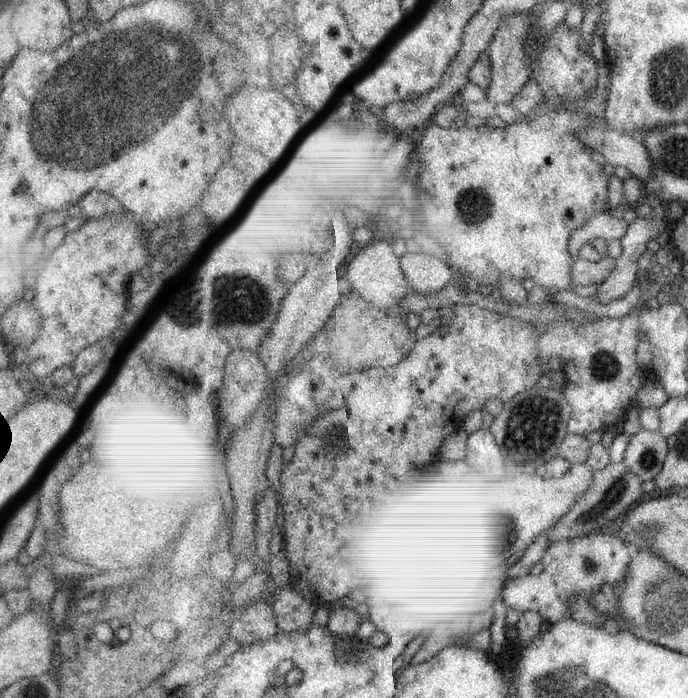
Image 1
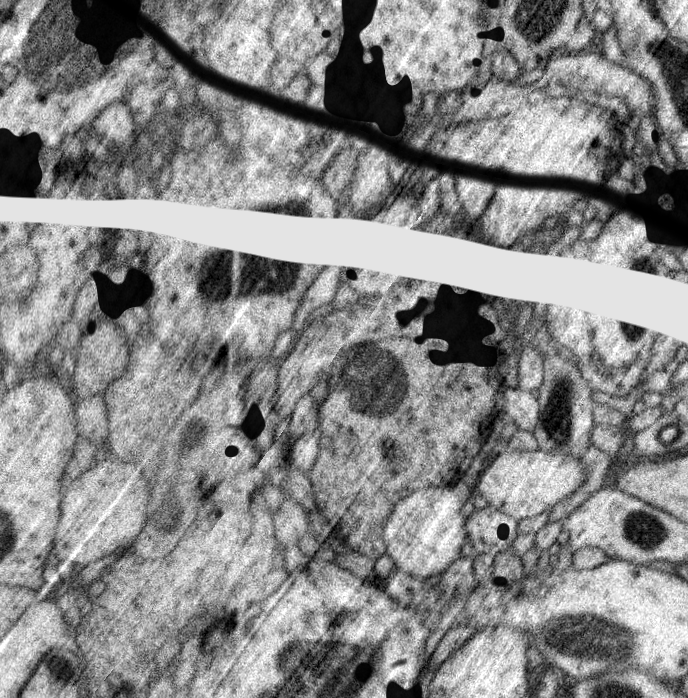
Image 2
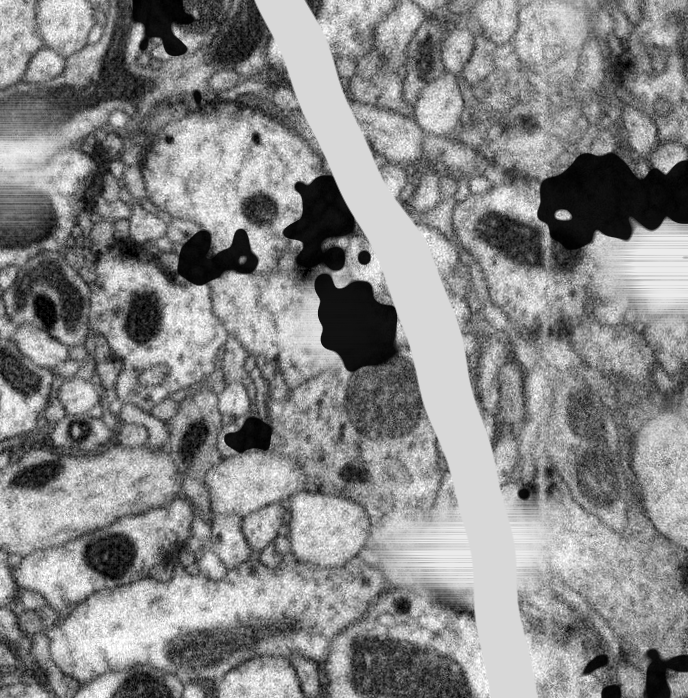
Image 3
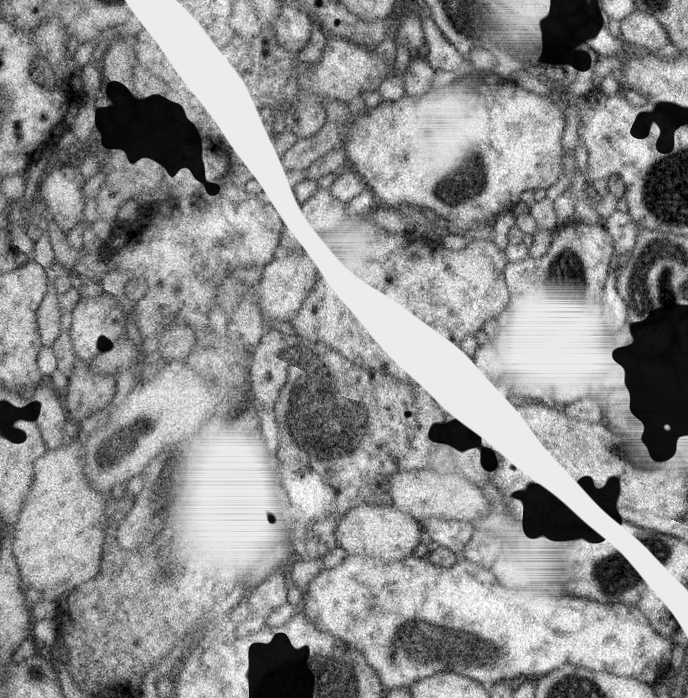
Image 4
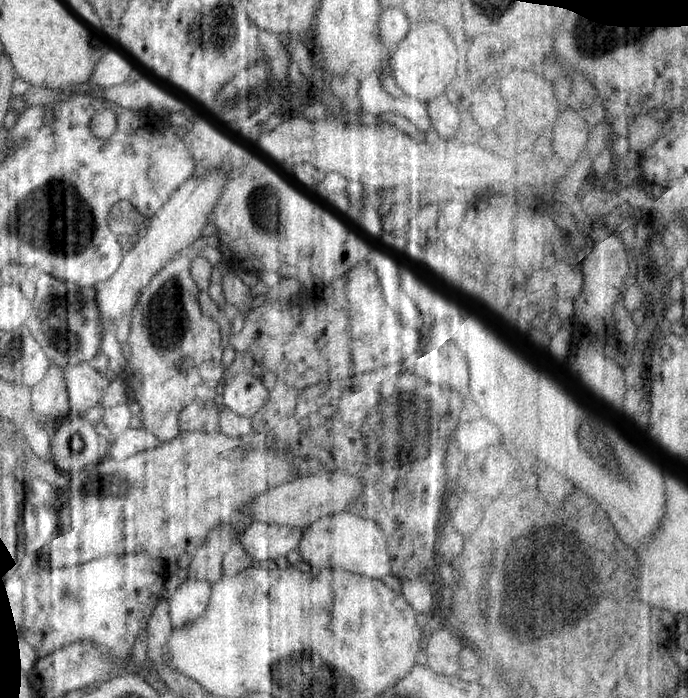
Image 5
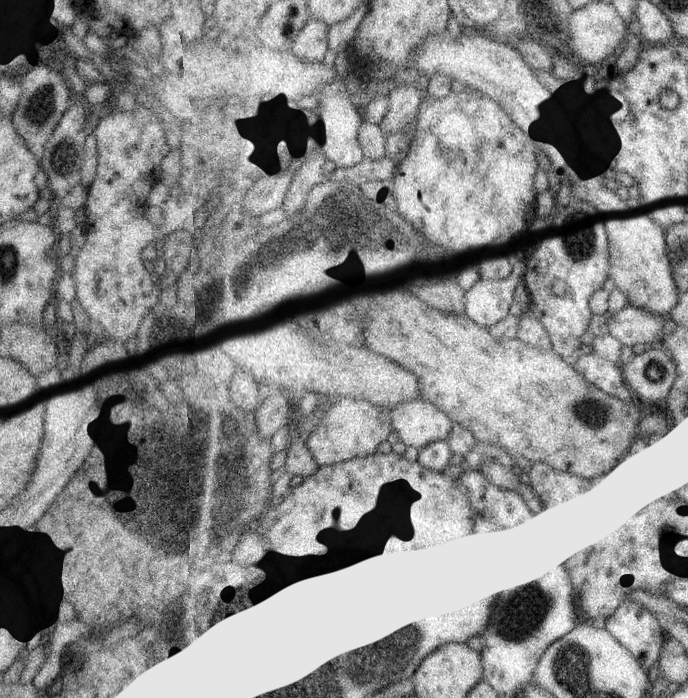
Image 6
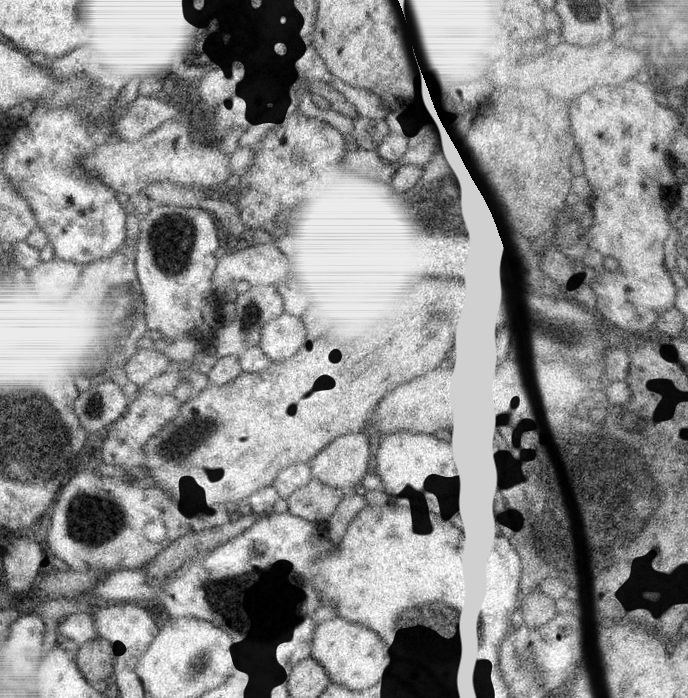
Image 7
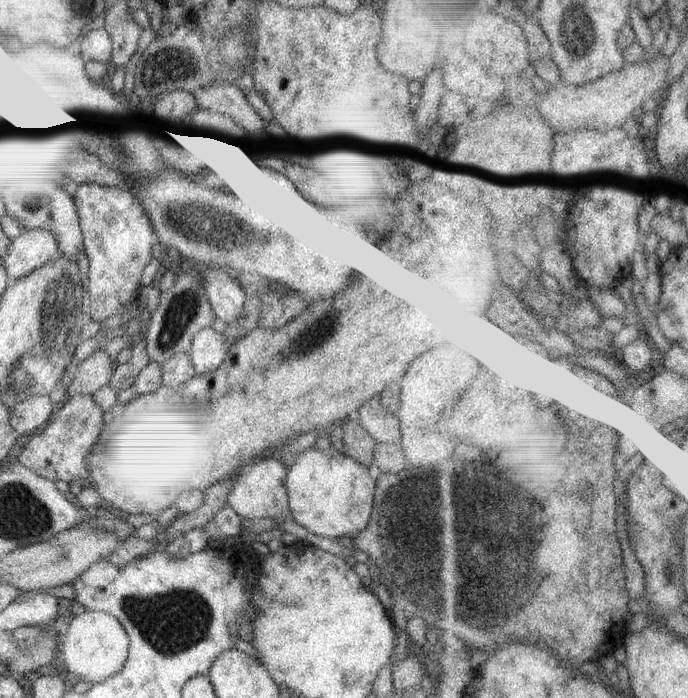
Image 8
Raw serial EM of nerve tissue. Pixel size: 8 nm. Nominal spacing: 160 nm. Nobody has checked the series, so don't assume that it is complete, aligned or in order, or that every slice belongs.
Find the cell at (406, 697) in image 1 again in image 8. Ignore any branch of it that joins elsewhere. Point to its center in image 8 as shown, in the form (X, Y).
(243, 692)

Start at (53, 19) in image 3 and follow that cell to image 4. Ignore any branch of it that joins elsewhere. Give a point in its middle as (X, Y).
(621, 0)

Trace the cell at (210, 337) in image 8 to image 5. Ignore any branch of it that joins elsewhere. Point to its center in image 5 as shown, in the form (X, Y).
(244, 395)

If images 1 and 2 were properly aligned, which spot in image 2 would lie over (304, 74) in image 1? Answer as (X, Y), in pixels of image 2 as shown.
(289, 8)

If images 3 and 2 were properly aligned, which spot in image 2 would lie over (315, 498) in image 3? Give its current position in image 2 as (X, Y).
(432, 493)

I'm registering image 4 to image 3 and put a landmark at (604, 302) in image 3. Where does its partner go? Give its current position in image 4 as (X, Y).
(160, 329)

